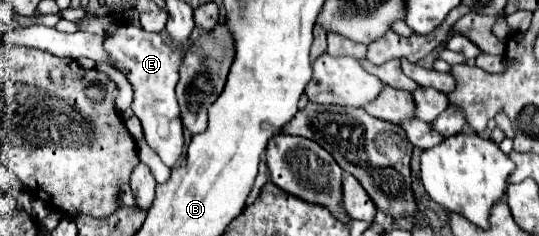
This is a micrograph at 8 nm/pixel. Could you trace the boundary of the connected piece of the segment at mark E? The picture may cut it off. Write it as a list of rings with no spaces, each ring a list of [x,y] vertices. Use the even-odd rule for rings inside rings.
[[[121,23],[115,37],[105,41],[105,51],[109,51],[109,55],[129,71],[127,79],[135,91],[133,111],[143,125],[145,139],[149,147],[161,157],[161,161],[167,167],[173,167],[183,153],[183,125],[179,117],[175,85],[179,81],[177,71],[185,49],[167,43],[165,39],[161,39],[159,33],[147,33],[141,27]]]

